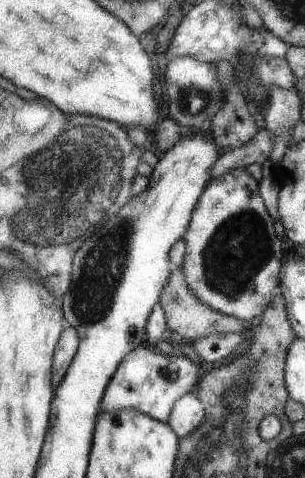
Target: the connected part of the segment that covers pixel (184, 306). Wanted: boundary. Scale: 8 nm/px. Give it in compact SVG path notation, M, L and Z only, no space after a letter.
M185 265L177 266L172 271L168 284L165 286L164 292L161 294L163 309L167 316L169 330L176 331L187 341L193 343L197 339L209 337L213 334L230 334L233 331L243 331L241 329L241 320L237 317L224 315L211 309L207 303L203 303L193 289L189 289L189 283L185 277Z

